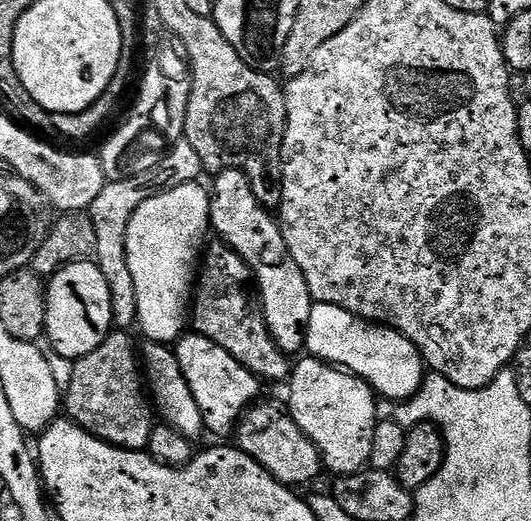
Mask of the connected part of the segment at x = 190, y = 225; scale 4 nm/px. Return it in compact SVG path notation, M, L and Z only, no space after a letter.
M201 184L181 185L167 193L158 193L152 199L148 199L144 203L140 203L140 207L136 207L136 215L132 215L132 219L128 223L128 267L132 270L132 279L136 282L136 311L138 319L137 328L142 328L143 338L146 341L158 341L161 345L173 346L178 338L187 332L188 322L192 317L192 302L194 300L194 290L196 288L196 278L200 272L200 258L204 253L204 246L207 244L208 236L211 232L210 228L210 195L205 188L201 189Z

